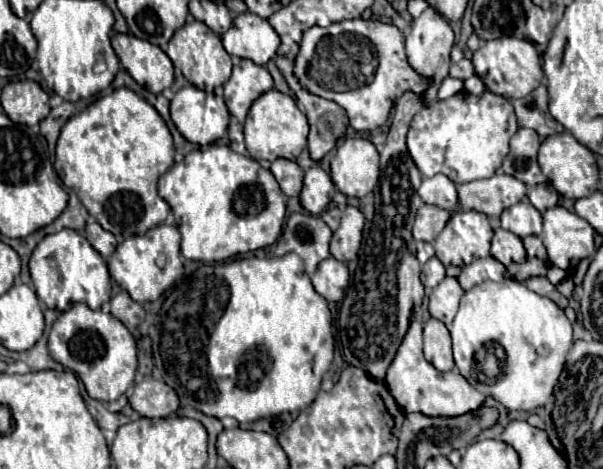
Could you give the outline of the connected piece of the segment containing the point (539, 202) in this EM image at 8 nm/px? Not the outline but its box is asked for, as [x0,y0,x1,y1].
[527,184,559,212]

